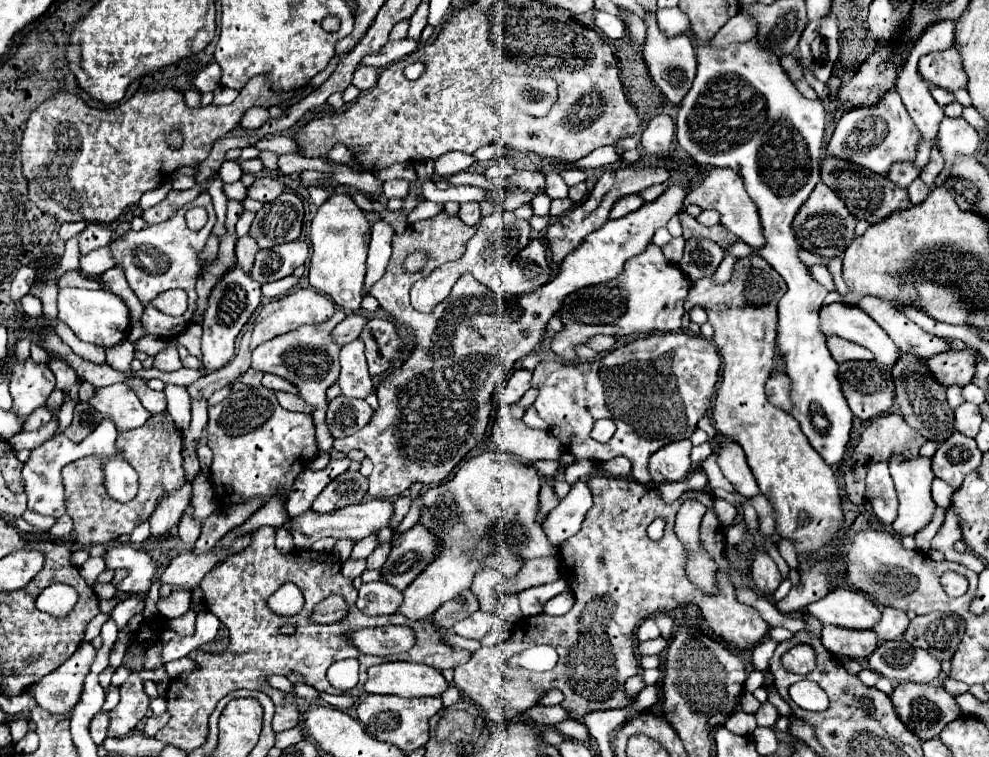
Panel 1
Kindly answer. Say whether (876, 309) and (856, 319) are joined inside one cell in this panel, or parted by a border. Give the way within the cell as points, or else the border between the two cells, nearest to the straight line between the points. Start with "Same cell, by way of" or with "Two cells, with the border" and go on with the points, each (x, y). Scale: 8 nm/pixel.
Two cells, with the border (857, 305), (874, 322), (878, 323), (878, 326), (888, 334), (899, 349)

